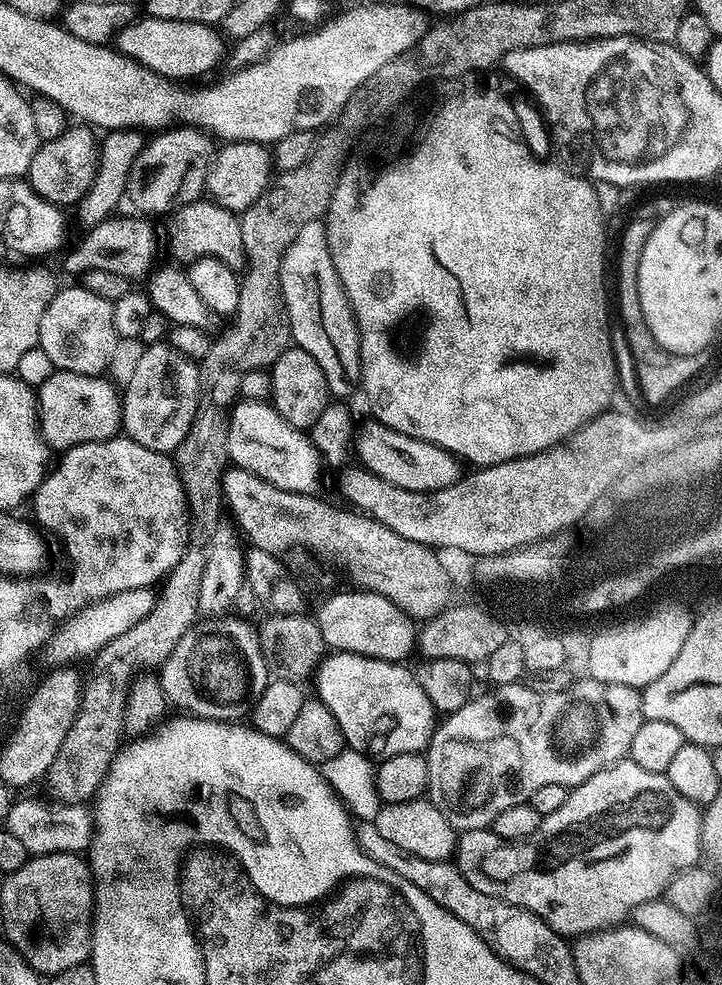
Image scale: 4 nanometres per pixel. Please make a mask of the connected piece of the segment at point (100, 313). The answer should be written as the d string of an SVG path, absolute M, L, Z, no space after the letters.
M81 285L59 289L50 306L43 311L38 347L46 352L59 371L101 375L106 372L119 342L113 326L111 301L96 296Z

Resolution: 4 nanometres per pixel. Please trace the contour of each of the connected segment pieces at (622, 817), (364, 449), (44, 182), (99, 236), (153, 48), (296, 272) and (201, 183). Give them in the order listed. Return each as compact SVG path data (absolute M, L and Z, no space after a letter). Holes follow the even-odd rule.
M621 758L610 767L598 770L590 778L586 778L586 782L582 782L571 789L567 793L565 801L562 802L561 808L554 810L549 816L543 817L536 833L526 840L501 842L488 828L475 828L469 832L459 833L454 863L456 869L462 874L462 878L466 878L466 882L470 882L470 886L474 886L474 890L482 890L482 894L490 894L490 898L502 898L502 902L510 902L514 906L524 908L527 912L534 913L538 918L542 918L542 922L548 924L559 936L579 938L594 932L612 930L615 924L622 923L624 919L627 921L636 907L651 900L661 899L673 876L689 863L688 844L695 843L697 832L697 805L691 804L691 802L679 796L670 786L667 775L642 770L633 760Z
M371 422L359 429L354 440L359 463L386 483L414 492L436 492L455 483L462 476L461 461L452 453L425 440L416 440L379 422Z
M70 126L53 140L43 141L28 167L26 181L29 186L51 204L57 206L79 205L80 199L84 197L86 190L90 190L90 186L94 182L96 164L100 161L98 136L95 134L97 135L88 126Z
M113 214L108 219L98 222L98 226L87 229L83 233L85 236L81 238L80 245L64 260L66 271L81 274L90 270L106 270L125 276L130 282L136 282L139 276L147 277L153 271L157 263L155 262L156 232L152 229L153 221L136 214L120 215Z
M147 14L141 16L141 20L140 17L133 19L132 23L127 24L122 31L116 33L115 47L123 56L128 56L134 62L154 70L160 76L165 76L167 80L173 82L195 81L192 80L195 76L206 75L211 68L219 66L223 56L225 59L225 37L213 25L154 18Z
M320 220L306 222L298 230L294 239L280 262L280 293L284 299L284 311L288 313L288 331L295 347L306 350L318 366L322 366L322 374L326 374L328 391L333 397L348 396L352 392L352 384L357 383L360 370L360 341L358 325L352 315L352 307L348 304L348 295L340 287L340 278L332 266L332 256L328 253L328 234Z
M172 126L153 136L156 137L153 140L151 137L134 158L134 172L128 174L132 193L126 200L137 208L133 208L137 213L157 218L166 214L166 204L174 204L176 201L180 204L193 204L201 199L206 190L210 152L208 156L209 137L199 128ZM154 178L156 182L146 182Z

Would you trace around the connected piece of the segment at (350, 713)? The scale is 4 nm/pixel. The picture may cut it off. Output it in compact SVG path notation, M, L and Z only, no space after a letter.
M349 652L325 655L314 673L315 695L334 714L344 735L344 743L355 752L363 752L369 758L383 758L394 754L423 753L432 734L438 727L438 713L430 698L422 690L419 679L400 662L375 660Z

